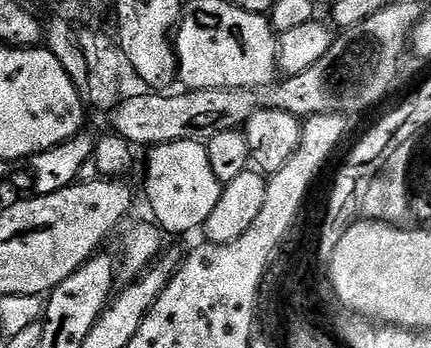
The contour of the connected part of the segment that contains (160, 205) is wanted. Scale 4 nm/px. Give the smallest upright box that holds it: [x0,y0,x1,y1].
[146,142,224,235]

